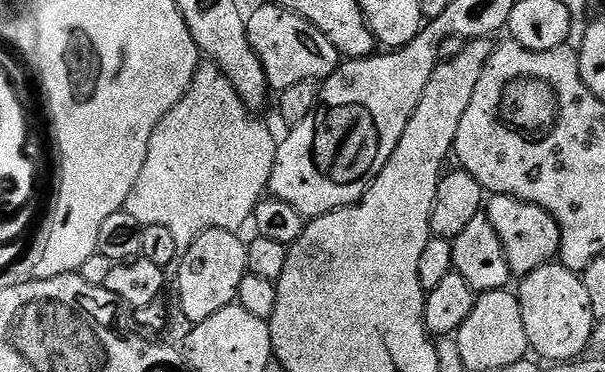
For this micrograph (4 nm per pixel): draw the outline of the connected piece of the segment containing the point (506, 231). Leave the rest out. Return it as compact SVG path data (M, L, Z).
M490 195L485 200L484 213L492 221L492 227L500 237L500 245L504 245L511 276L528 276L545 263L553 263L559 258L562 249L560 225L552 213L514 195Z

